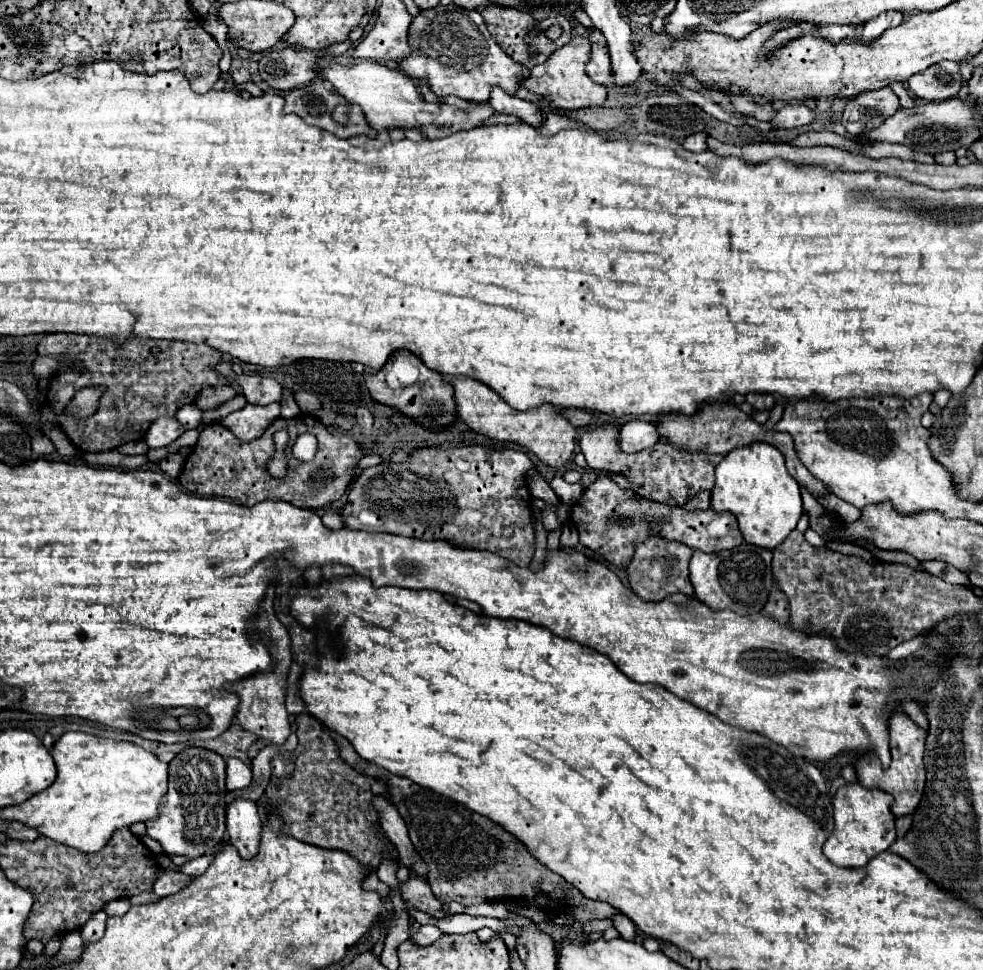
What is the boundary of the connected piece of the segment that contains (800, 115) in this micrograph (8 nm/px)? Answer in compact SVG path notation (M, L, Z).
M796 103L796 105L782 105L768 123L774 129L794 129L794 127L812 123L814 117L816 117L816 113L812 109L808 109L802 103Z

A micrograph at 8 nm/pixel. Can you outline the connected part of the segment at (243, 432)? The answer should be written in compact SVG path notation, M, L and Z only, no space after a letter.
M248 403L218 423L234 431L236 437L240 437L242 441L250 441L260 437L266 431L266 427L278 417L280 417L280 403L270 403L264 407Z

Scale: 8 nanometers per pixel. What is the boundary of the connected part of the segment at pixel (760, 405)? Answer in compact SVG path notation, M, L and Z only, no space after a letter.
M750 393L746 395L746 401L752 405L752 409L756 411L770 411L774 407L774 397L772 395L758 395L758 393Z

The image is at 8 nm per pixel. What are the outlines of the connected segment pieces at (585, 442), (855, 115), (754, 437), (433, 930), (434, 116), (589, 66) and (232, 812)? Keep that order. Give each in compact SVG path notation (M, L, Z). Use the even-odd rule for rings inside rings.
M612 423L588 427L580 439L580 451L584 453L588 467L596 471L616 473L616 431Z
M882 87L876 91L866 91L848 103L846 111L842 113L842 125L854 135L860 133L864 125L876 127L886 117L894 115L898 107L898 97L892 93L892 89Z
M726 403L702 405L696 415L690 415L690 417L688 415L662 415L656 423L658 423L658 433L662 437L666 437L672 445L688 449L688 451L704 451L704 453L722 453L722 455L726 455L734 447L750 445L754 441L766 441L766 443L774 445L784 455L784 459L788 459L788 473L800 483L800 487L806 487L814 497L830 495L830 489L802 465L802 461L800 461L800 457L796 453L796 447L794 447L794 439L792 439L790 433L764 429L760 423L756 423L750 415L746 415L736 405L726 405Z
M422 925L414 935L410 935L410 939L414 939L414 943L418 943L418 945L430 945L440 935L442 935L442 931L436 925Z
M370 59L360 61L358 65L342 65L342 63L330 61L326 67L322 67L318 71L318 75L332 83L336 95L344 97L348 103L360 105L364 119L376 131L384 131L384 129L392 129L392 127L420 127L426 137L438 139L438 137L456 133L460 129L478 127L484 119L488 119L494 113L494 109L488 105L480 105L480 107L462 111L452 105L426 103L420 97L420 93L416 95L416 85L408 75L388 69L386 65L374 63Z
M590 27L588 29L588 39L592 43L592 51L590 51L590 59L586 63L586 73L590 75L592 81L596 81L604 87L612 87L610 55L608 55L608 47L606 47L606 39L604 39L602 31Z
M236 797L226 809L228 841L238 849L244 859L258 853L260 843L260 815L258 805L250 799Z

